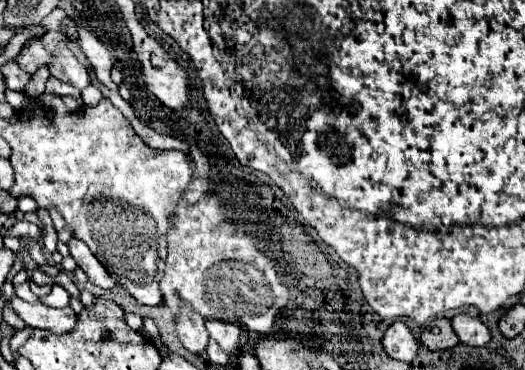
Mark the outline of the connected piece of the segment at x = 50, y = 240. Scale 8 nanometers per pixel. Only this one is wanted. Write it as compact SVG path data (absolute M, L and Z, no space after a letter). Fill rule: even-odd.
M40 210L38 212L40 214L40 220L46 224L46 236L44 236L44 248L48 250L48 252L56 252L56 242L58 242L58 238L56 238L56 230L52 228L52 220L48 218L48 214L46 214L46 210Z

